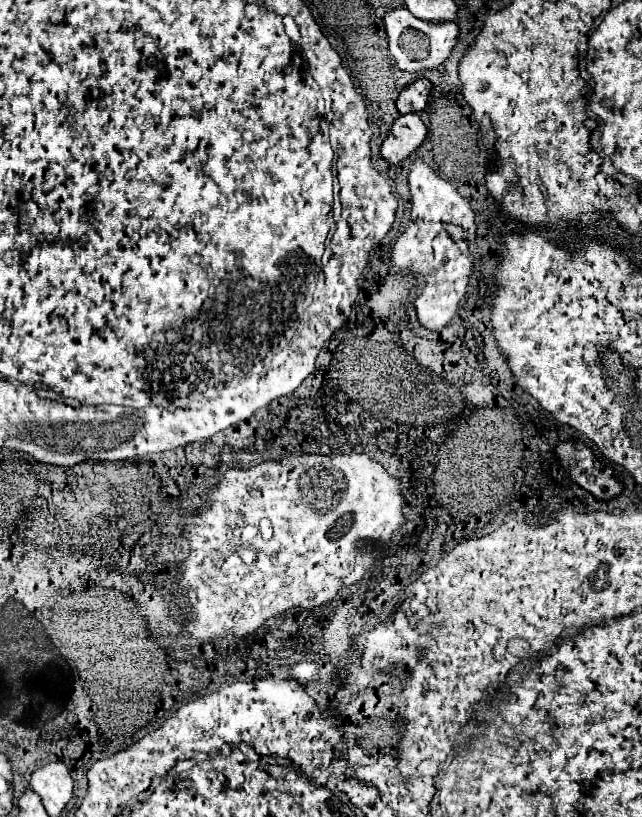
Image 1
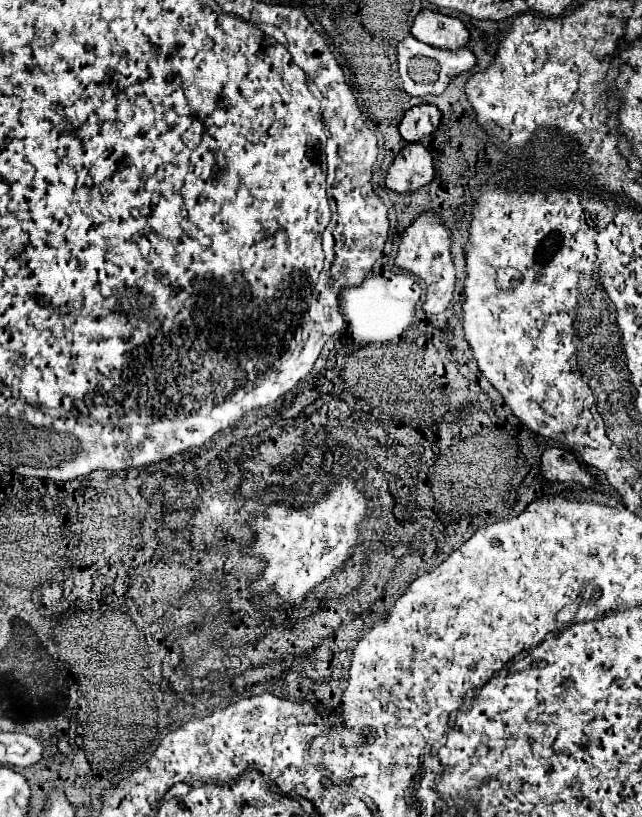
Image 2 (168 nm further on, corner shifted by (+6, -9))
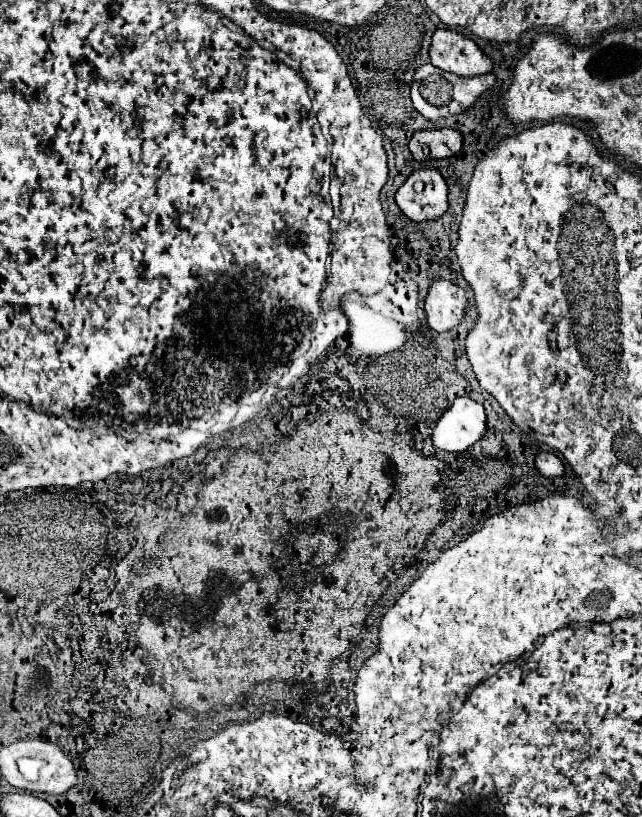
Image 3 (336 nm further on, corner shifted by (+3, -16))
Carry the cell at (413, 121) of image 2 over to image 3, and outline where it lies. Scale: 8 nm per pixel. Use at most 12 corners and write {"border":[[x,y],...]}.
{"border":[[422,130],[410,140],[416,160],[452,158],[462,134]]}

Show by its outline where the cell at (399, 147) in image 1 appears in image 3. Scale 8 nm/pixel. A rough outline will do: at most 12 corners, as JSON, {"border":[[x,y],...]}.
{"border":[[416,170],[396,192],[412,222],[448,210],[440,172]]}

